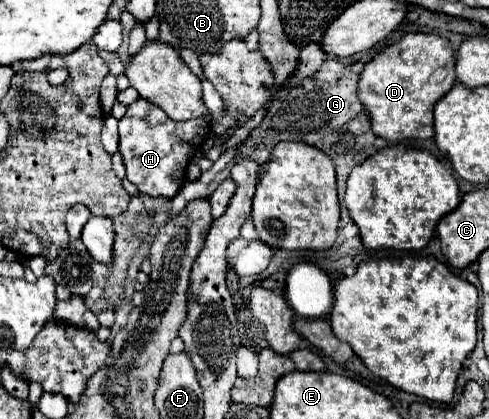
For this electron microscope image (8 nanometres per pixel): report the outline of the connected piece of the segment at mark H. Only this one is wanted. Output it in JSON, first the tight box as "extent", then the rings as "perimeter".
{"extent":[119,99,211,199],"perimeter":[[[137,99],[127,107],[125,117],[119,121],[119,153],[127,167],[127,179],[139,193],[151,197],[173,199],[185,181],[185,169],[195,151],[201,149],[209,133],[211,117],[193,121],[173,121],[163,109],[157,109],[145,99]]]}

